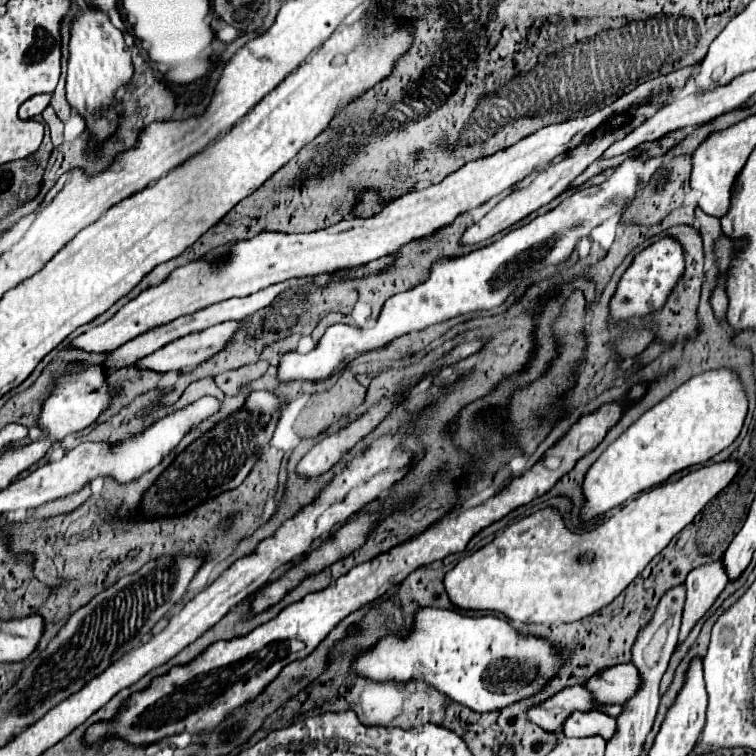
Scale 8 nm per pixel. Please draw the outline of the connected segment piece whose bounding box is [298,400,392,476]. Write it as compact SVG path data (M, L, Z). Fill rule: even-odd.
M384 400L378 406L374 406L372 410L368 410L368 414L364 414L356 422L352 422L350 426L346 426L340 432L324 438L322 442L318 442L300 460L298 472L304 476L318 476L318 474L326 472L328 468L332 468L332 464L336 464L340 460L340 456L348 448L352 448L362 436L366 436L390 412L390 408L392 408L392 404L388 400Z

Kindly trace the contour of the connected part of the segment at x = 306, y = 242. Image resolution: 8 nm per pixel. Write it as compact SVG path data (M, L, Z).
M662 78L640 84L638 88L614 100L608 108L600 108L598 112L588 114L588 116L548 124L536 130L534 134L518 140L516 144L498 150L492 156L478 158L474 162L464 164L460 170L448 174L442 182L432 184L426 190L414 190L414 192L404 194L402 198L394 200L390 206L386 206L380 214L372 218L346 218L324 230L306 232L306 234L262 232L254 236L252 240L244 240L232 246L230 254L220 264L190 262L182 268L176 268L158 286L150 286L142 290L134 300L124 304L110 320L74 338L72 346L78 346L90 352L108 352L148 332L154 326L172 322L186 314L194 314L216 302L222 302L234 296L250 296L258 290L264 290L278 282L286 282L290 278L302 278L302 276L314 276L322 272L334 272L338 268L362 266L380 256L394 254L410 240L422 238L430 234L432 230L436 230L438 226L450 224L456 216L482 206L492 196L504 192L512 184L524 180L530 174L540 172L554 158L562 158L568 150L586 142L586 136L590 138L592 132L602 128L602 124L606 124L612 116L624 112L626 108L642 104L642 112L646 116L654 114L658 108L662 108L662 104L666 104L674 94L678 94L684 88L684 84L686 82L662 82Z

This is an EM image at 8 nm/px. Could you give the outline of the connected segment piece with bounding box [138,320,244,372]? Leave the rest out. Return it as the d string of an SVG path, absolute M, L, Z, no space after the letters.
M240 320L222 322L202 332L188 334L148 354L144 360L138 362L138 366L158 372L192 370L194 366L210 360L210 356L216 356L220 350L224 350L230 344L230 332L238 332L242 326L244 324Z

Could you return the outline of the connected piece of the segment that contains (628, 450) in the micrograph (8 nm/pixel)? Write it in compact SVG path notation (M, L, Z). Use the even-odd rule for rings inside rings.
M710 370L694 376L654 408L644 412L602 456L584 478L586 504L582 518L604 514L628 498L668 480L674 472L700 464L728 448L742 430L748 410L746 392L732 370Z

